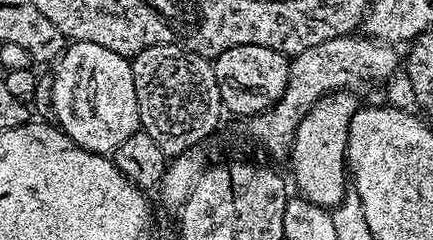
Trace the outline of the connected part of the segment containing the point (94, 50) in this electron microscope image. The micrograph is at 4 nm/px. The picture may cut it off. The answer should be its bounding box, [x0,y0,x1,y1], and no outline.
[51,41,140,155]

